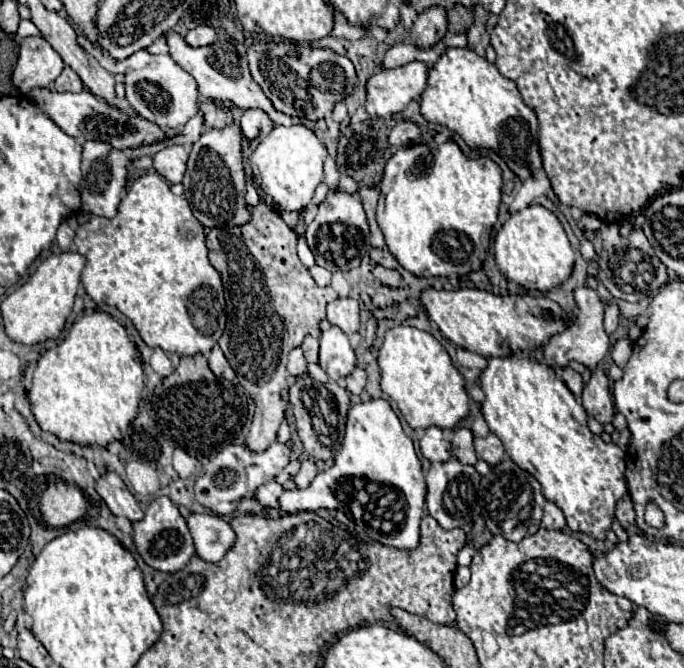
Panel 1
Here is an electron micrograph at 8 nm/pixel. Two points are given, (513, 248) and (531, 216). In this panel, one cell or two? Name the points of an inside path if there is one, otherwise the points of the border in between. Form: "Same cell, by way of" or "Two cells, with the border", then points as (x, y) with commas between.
Same cell, by way of (511, 226)

